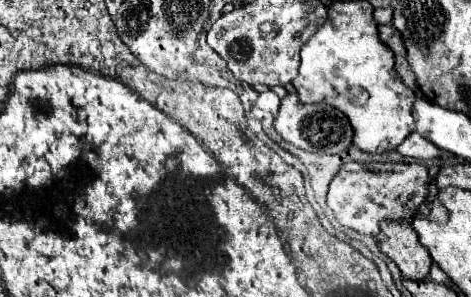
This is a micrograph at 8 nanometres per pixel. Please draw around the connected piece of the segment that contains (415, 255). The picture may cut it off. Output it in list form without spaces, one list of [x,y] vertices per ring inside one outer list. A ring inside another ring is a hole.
[[[413,218],[381,224],[379,250],[389,256],[401,274],[409,280],[425,280],[431,268],[431,256],[425,246],[419,244],[419,236],[411,226]]]

